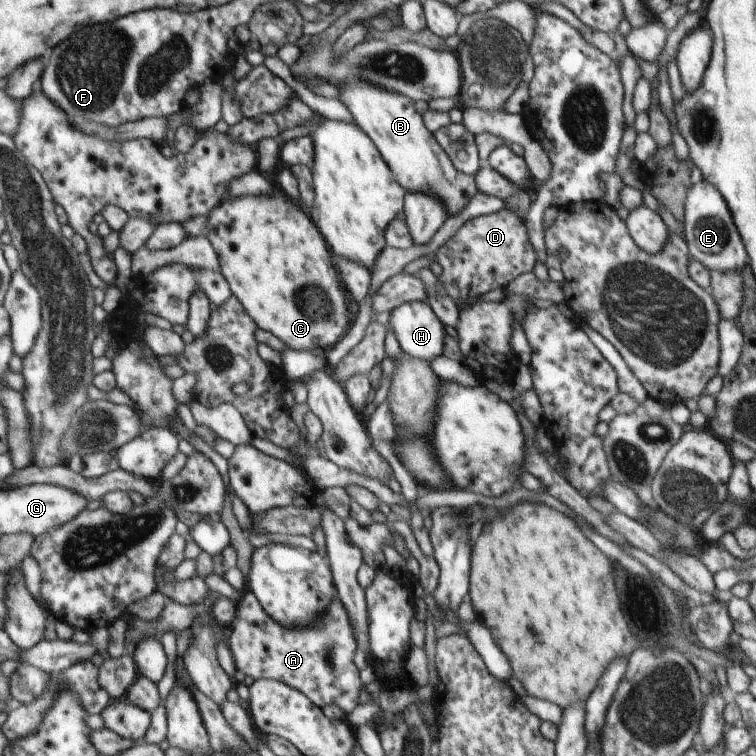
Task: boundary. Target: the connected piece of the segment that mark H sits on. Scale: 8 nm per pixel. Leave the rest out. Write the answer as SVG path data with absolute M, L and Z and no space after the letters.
M404 302L382 320L392 328L404 354L424 361L443 355L447 333L428 302Z

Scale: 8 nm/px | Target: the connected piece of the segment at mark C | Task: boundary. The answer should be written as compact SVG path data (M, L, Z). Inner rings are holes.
M274 190L274 194L266 194L266 196L242 196L242 198L234 198L234 200L225 200L219 203L211 210L208 218L208 226L206 226L206 237L212 247L216 256L218 256L220 264L220 272L230 286L232 295L238 300L239 304L244 308L244 311L250 316L252 322L258 326L260 330L272 332L272 336L276 336L278 340L282 340L288 349L296 351L310 351L324 350L327 346L336 344L340 338L344 337L347 329L350 326L352 316L348 312L346 306L346 298L344 290L340 286L338 280L338 272L336 272L334 264L334 256L332 255L323 235L318 231L318 228L310 220L307 210L300 207L295 202L292 202L280 190Z

